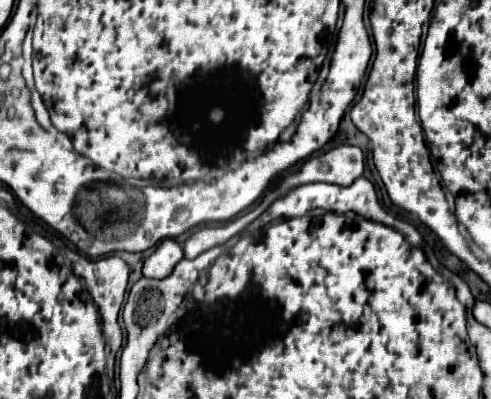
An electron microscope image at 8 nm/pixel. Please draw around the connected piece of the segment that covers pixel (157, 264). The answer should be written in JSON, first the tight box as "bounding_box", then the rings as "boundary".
{"bounding_box":[143,239,183,279],"boundary":[[[165,239],[151,253],[151,257],[145,261],[145,265],[143,265],[143,277],[149,277],[149,279],[167,277],[181,259],[183,259],[181,245],[177,241],[173,241],[173,239]]]}

